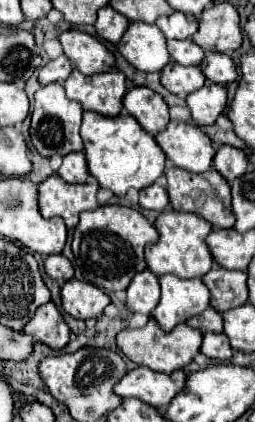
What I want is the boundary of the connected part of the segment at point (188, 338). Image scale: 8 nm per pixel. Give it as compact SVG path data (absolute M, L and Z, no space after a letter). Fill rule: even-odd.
M151 317L149 323L141 329L129 329L129 327L123 329L117 335L117 347L121 349L121 353L127 359L131 359L137 365L145 365L159 373L171 373L171 371L183 369L187 363L191 363L195 359L195 355L199 353L201 339L203 339L203 333L199 329L191 329L185 323L181 323L173 331L163 331Z

